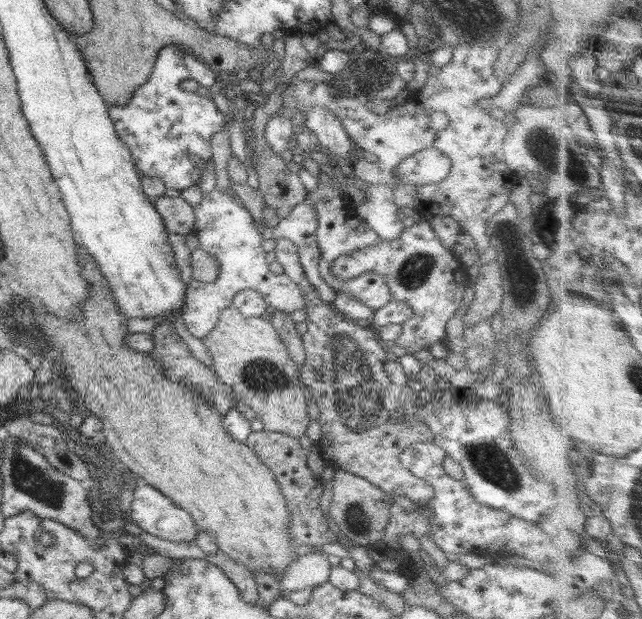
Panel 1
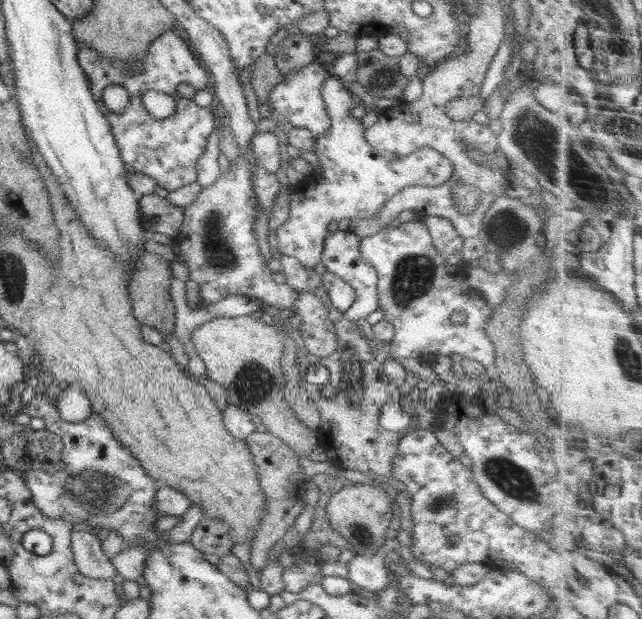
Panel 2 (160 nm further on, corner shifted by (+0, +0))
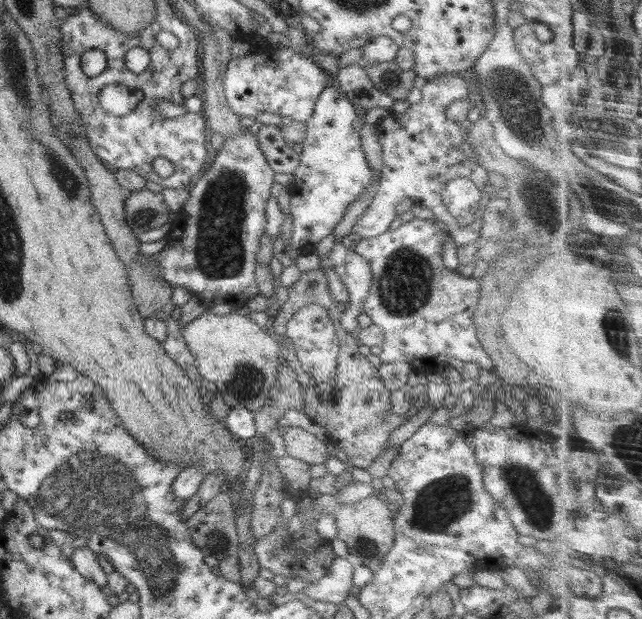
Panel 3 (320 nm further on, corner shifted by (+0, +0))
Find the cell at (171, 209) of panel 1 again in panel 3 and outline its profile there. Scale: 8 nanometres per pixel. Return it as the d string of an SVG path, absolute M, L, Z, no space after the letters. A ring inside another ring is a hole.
M147 188L132 191L125 199L124 221L136 235L171 224L170 210L161 193Z

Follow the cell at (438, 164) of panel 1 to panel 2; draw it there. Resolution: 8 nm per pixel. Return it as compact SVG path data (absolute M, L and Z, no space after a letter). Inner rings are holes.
M331 74L322 84L320 89L323 102L326 106L326 113L330 117L330 125L326 136L315 138L307 128L292 127L286 134L285 142L298 150L314 152L320 163L320 173L307 175L301 184L292 187L290 193L290 216L278 229L276 247L281 254L296 257L306 268L314 269L316 264L321 261L324 248L324 241L331 222L338 222L342 219L351 220L378 220L378 212L382 206L389 201L400 189L410 185L420 185L421 187L438 187L449 184L453 181L453 164L444 154L436 150L423 147L416 149L410 155L398 160L384 159L370 147L365 139L363 124L350 116L352 107L352 94L347 86Z

